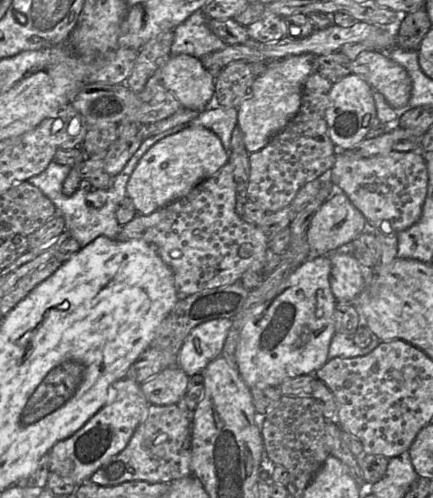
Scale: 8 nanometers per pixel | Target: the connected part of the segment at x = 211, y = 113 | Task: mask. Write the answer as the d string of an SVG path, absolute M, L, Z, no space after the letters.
M212 104L201 110L198 116L187 124L185 128L204 127L213 131L221 140L223 147L230 151L231 136L237 126L238 110L233 107L221 107Z

